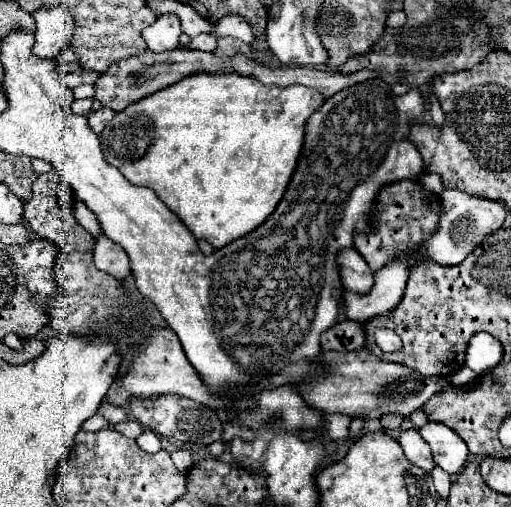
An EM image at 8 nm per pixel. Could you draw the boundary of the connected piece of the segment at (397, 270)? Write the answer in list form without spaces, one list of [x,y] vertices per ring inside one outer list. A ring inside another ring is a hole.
[[[395,260],[387,266],[383,266],[381,270],[377,270],[375,284],[373,284],[371,292],[365,296],[345,292],[343,302],[347,308],[347,316],[351,320],[365,322],[375,316],[391,314],[391,310],[395,310],[395,306],[403,298],[407,272],[409,272],[407,264],[409,264],[407,260],[399,260],[399,262]]]

